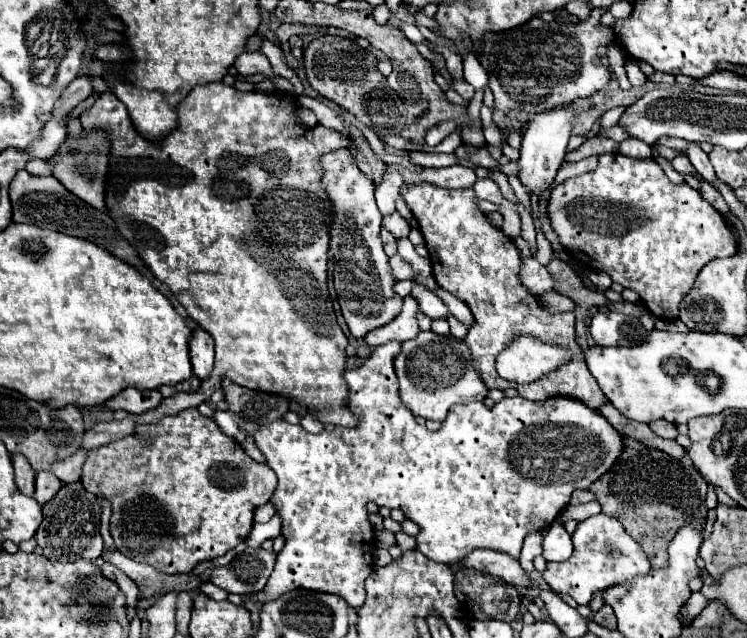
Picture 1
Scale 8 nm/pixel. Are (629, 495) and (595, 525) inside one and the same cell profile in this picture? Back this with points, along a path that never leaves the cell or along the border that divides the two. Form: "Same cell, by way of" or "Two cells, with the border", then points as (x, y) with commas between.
Two cells, with the border (601, 513), (607, 514), (622, 523), (624, 530), (630, 533), (630, 536), (640, 544), (642, 550), (646, 553), (651, 569)

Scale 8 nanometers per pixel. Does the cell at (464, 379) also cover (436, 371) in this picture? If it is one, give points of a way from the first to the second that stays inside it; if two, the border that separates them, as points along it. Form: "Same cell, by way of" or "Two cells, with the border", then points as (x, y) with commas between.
Same cell, by way of (462, 383), (443, 393)

